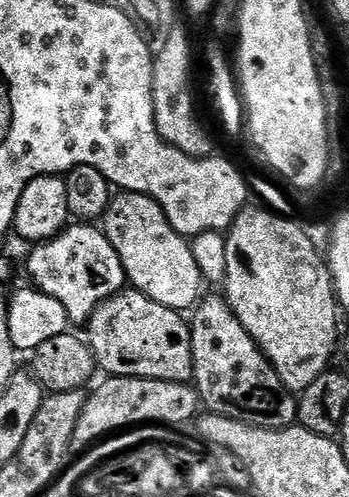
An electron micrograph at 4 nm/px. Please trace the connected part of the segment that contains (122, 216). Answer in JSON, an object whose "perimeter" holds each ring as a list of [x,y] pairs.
{"perimeter":[[[118,192],[109,202],[103,232],[111,247],[115,247],[132,288],[155,299],[155,303],[178,311],[192,310],[198,304],[203,288],[199,263],[195,263],[195,255],[191,255],[189,241],[171,227],[163,207],[159,207],[155,199],[142,193]]]}

